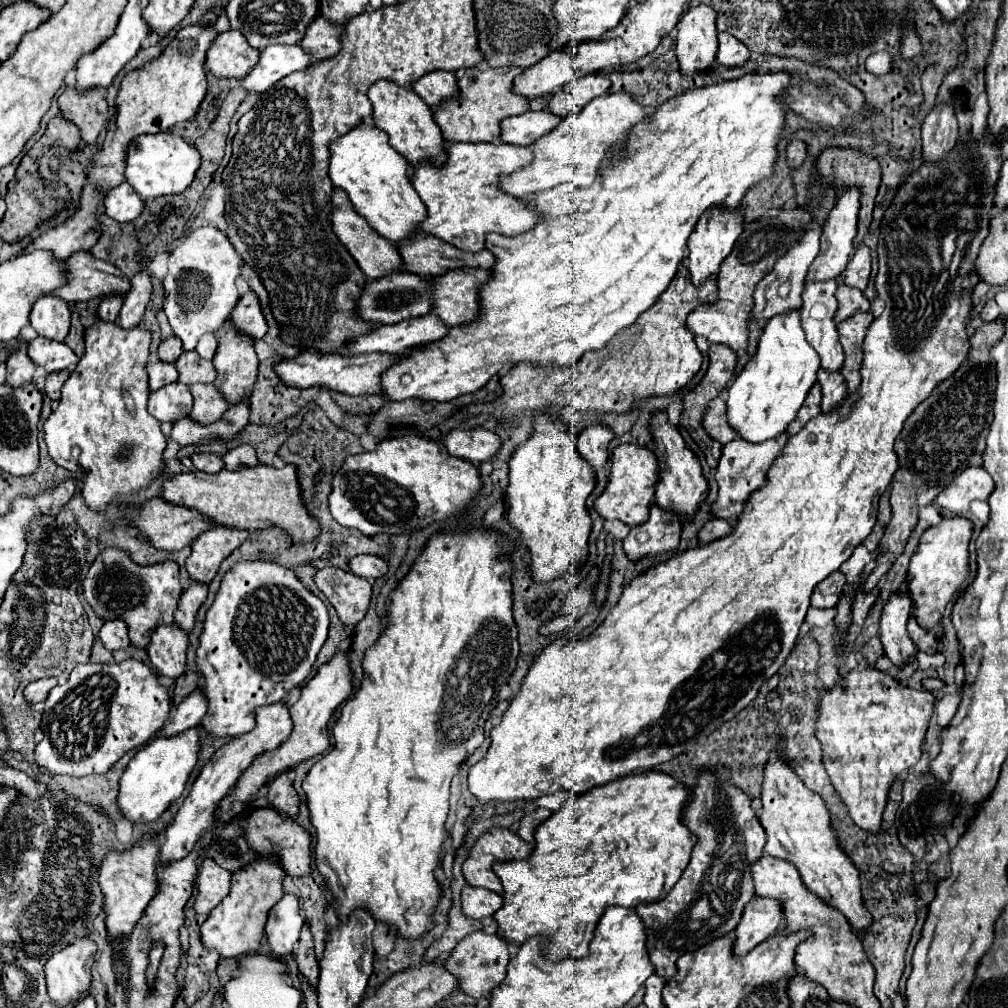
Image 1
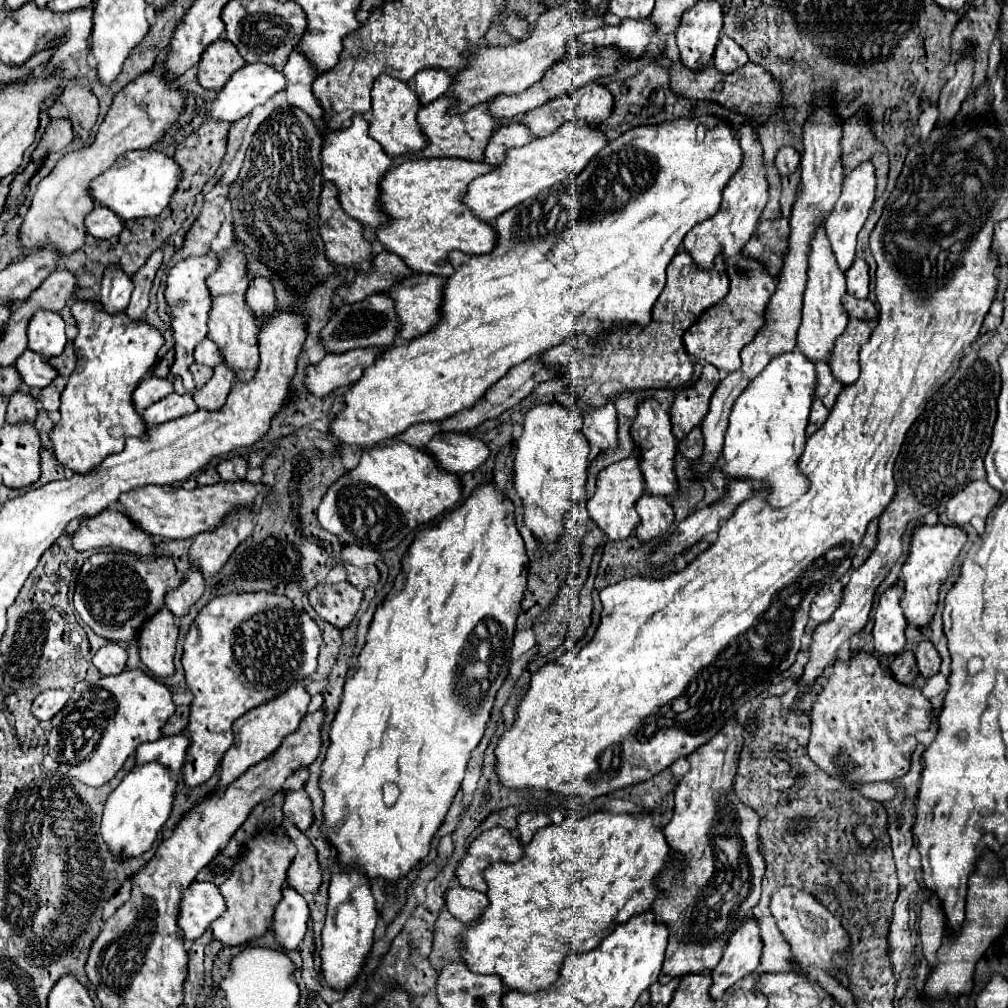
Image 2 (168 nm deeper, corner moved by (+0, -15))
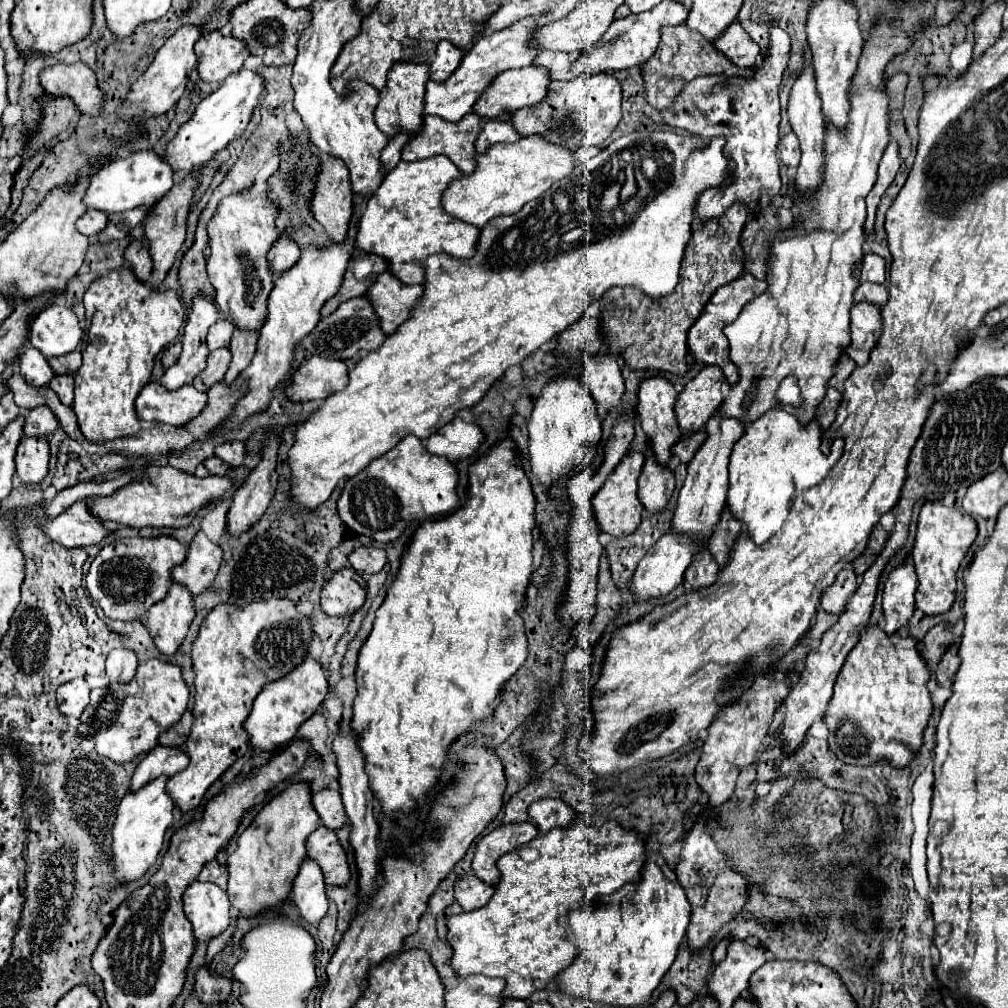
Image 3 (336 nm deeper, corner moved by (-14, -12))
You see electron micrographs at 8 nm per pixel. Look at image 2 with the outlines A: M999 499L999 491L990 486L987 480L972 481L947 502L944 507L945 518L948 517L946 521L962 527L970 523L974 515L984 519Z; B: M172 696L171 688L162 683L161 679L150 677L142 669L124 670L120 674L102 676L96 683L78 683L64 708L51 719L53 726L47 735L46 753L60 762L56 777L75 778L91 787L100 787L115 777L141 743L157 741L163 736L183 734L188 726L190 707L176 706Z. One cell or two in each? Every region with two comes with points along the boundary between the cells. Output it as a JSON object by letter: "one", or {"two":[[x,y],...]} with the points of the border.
{"A":"one","B":{"two":[[176,706],[174,712],[161,727],[160,732],[163,735]]}}

